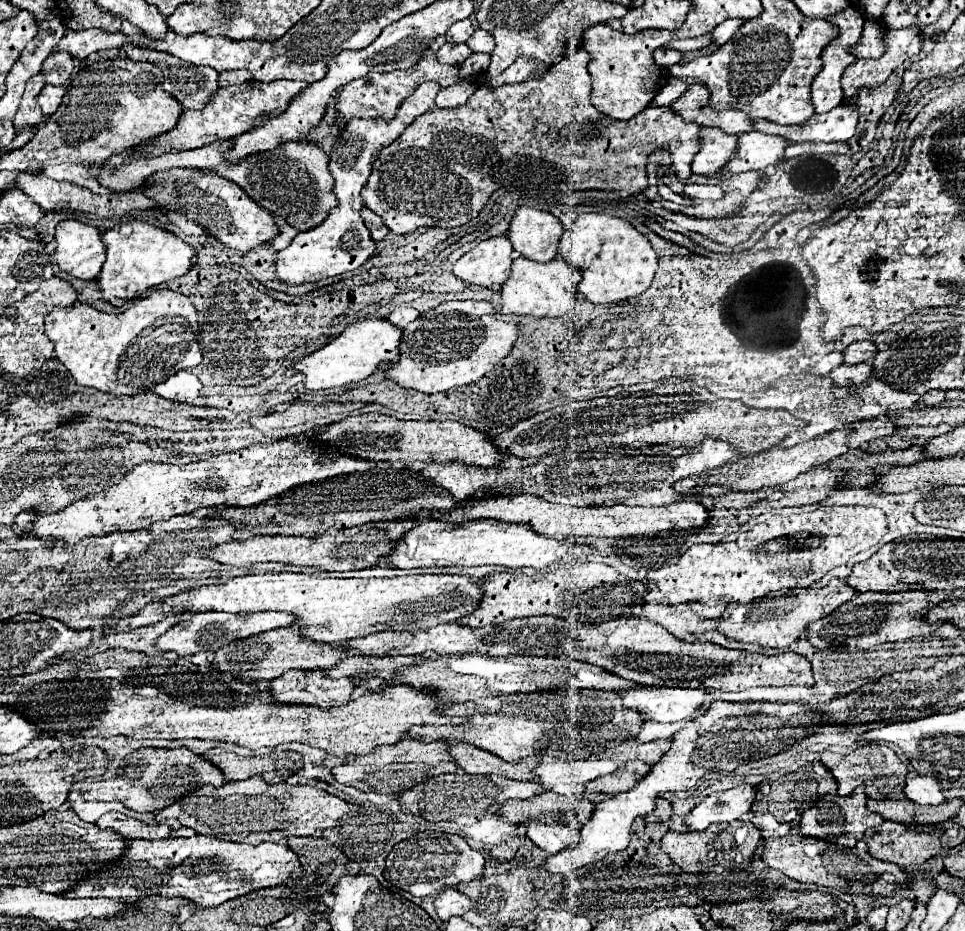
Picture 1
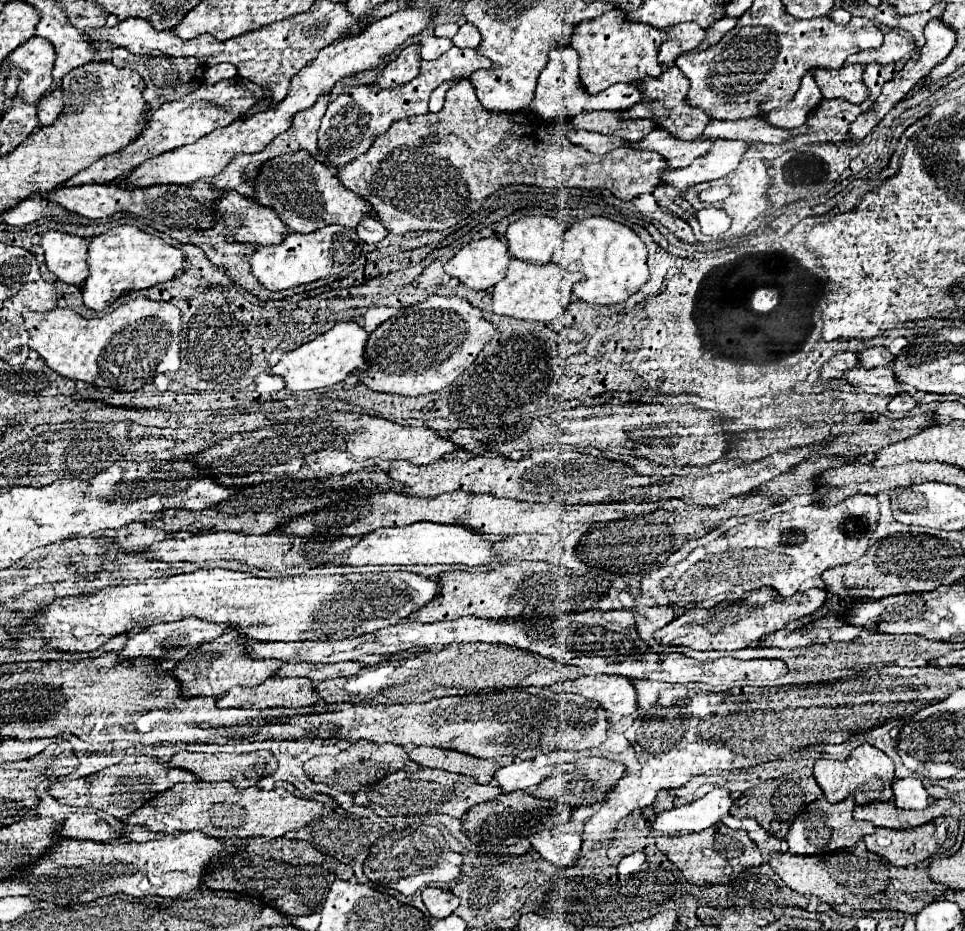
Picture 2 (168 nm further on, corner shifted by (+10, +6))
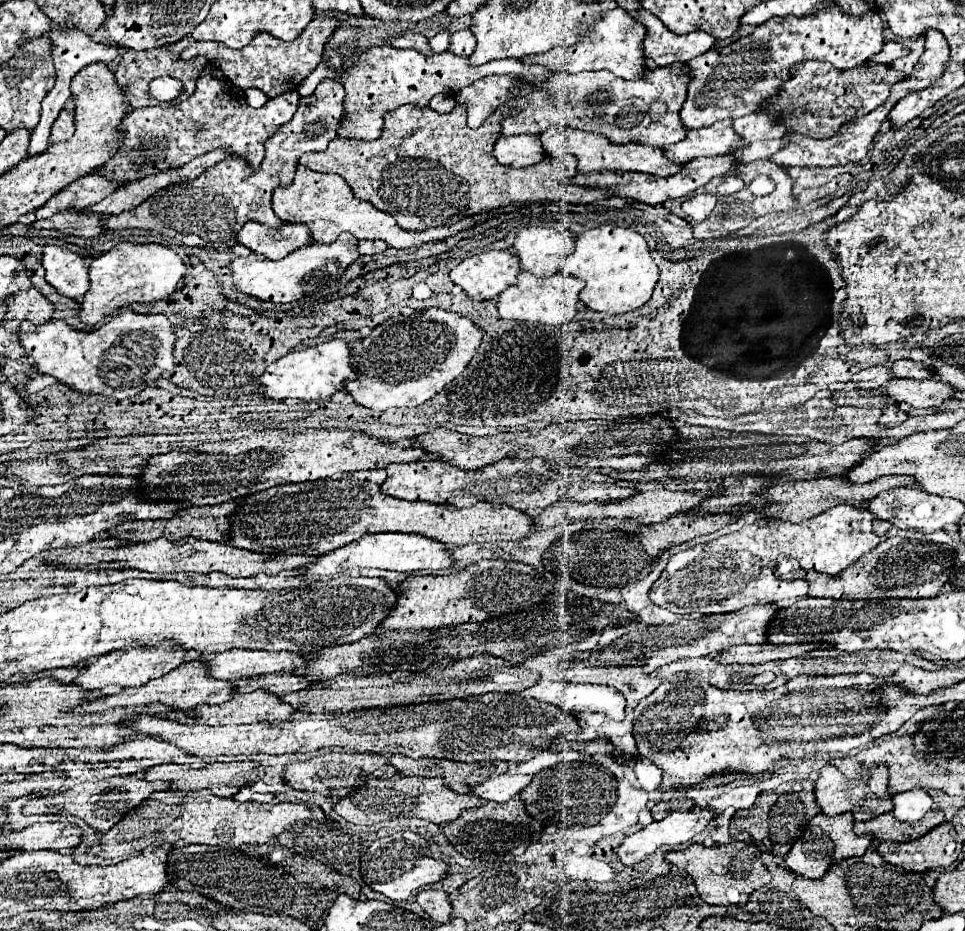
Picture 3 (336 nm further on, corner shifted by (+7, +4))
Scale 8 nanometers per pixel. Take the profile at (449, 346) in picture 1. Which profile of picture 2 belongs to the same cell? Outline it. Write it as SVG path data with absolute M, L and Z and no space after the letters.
M428 296L422 304L398 310L368 336L364 352L366 370L358 374L358 382L374 392L398 396L440 392L476 360L492 334L494 326L468 300L458 296Z

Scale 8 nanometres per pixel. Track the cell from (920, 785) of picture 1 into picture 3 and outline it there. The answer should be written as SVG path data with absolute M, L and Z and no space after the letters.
M913 788L893 796L893 816L903 822L917 822L933 808L933 798L925 788Z

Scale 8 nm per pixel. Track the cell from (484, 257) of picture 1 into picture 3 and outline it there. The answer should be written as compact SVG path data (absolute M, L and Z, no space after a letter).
M487 250L465 258L451 270L451 280L473 300L491 300L517 282L519 258L509 250Z

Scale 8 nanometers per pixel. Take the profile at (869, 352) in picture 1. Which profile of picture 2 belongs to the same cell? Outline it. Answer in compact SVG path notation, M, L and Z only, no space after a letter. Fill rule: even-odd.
M874 346L874 348L868 348L864 352L858 354L860 356L860 364L862 368L878 368L878 366L888 366L892 362L892 354L882 348L882 346ZM886 352L886 354L884 354Z

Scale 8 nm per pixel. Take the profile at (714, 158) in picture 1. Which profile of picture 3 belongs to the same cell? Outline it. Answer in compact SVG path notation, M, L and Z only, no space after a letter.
M549 126L541 134L541 142L547 154L561 156L561 154L573 154L577 156L579 172L601 172L601 170L629 170L629 172L649 172L655 176L671 176L677 174L685 168L685 164L671 162L661 148L645 146L639 142L627 142L627 144L613 144L609 138L595 134L595 132L585 132L585 130L575 130L569 126Z

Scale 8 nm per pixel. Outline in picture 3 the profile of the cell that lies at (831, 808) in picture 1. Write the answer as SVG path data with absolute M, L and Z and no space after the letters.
M845 812L845 814L837 814L837 816L827 816L827 814L817 814L813 816L803 834L797 838L797 842L793 844L793 848L787 852L785 856L785 868L789 868L795 874L801 874L805 878L821 878L821 874L825 874L825 870L833 864L839 862L843 858L851 858L851 856L863 856L865 850L873 844L873 836L865 834L865 836L857 836L853 832L853 814Z

